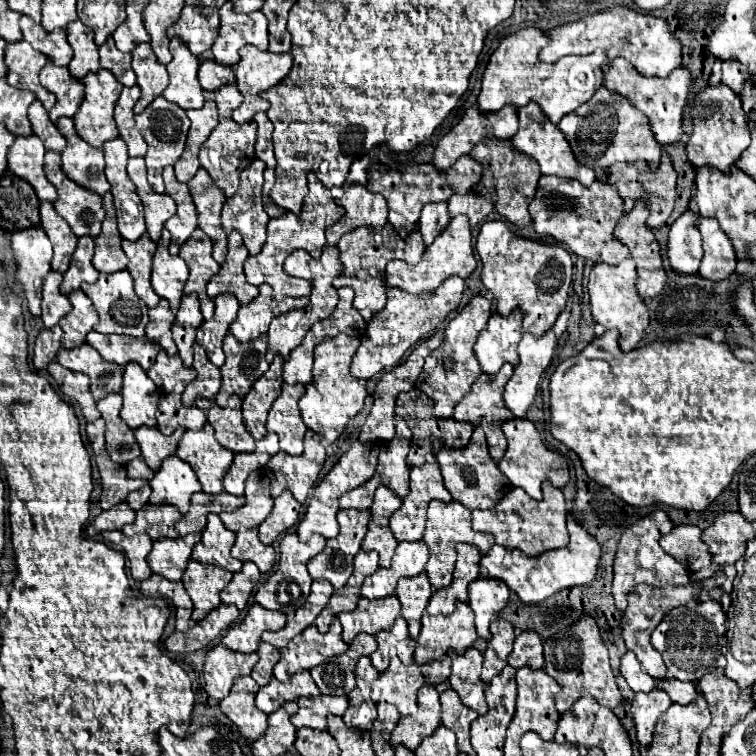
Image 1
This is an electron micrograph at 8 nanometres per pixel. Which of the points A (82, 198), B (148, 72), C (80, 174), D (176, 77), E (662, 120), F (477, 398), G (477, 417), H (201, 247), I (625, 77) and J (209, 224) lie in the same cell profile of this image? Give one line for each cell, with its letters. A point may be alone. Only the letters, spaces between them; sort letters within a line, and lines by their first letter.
A
B
C
D
E I
F G
H
J

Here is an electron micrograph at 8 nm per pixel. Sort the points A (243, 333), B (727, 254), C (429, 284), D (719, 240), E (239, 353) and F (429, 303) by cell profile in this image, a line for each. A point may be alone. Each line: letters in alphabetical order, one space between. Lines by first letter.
A
B D
C
E
F

